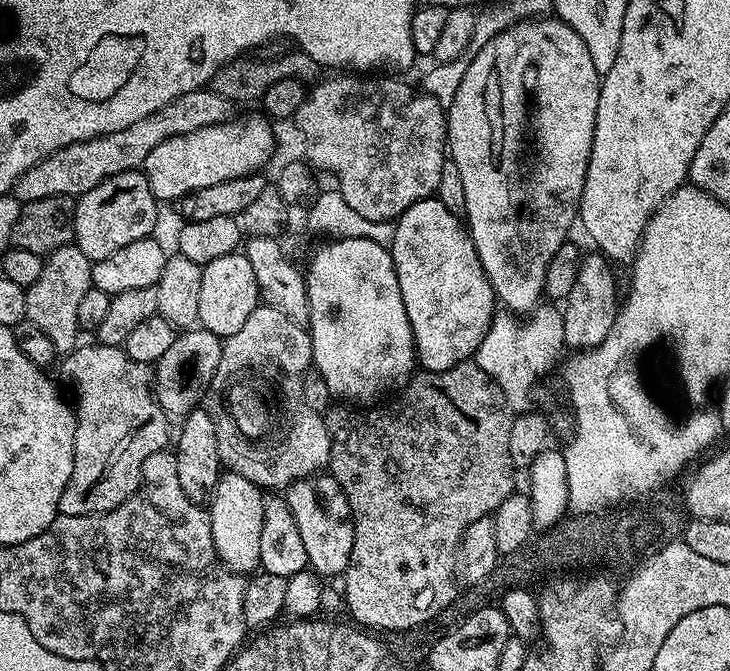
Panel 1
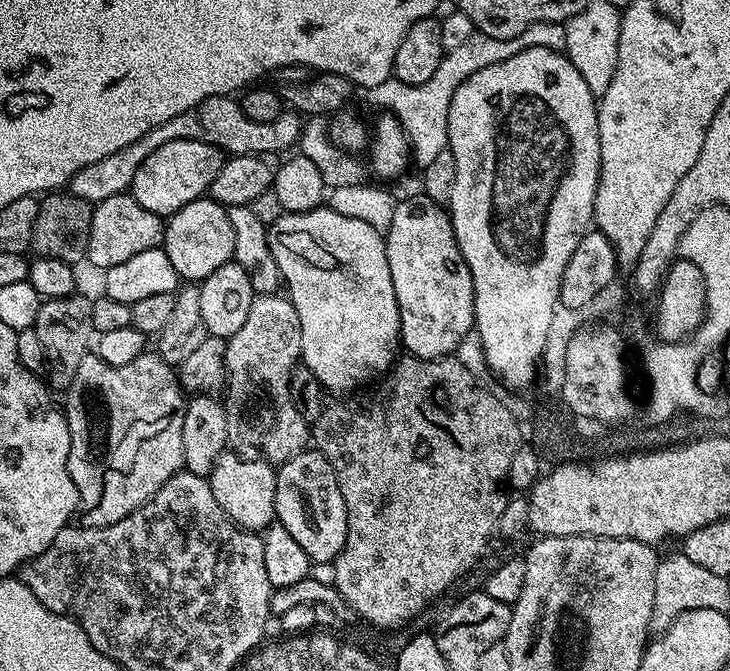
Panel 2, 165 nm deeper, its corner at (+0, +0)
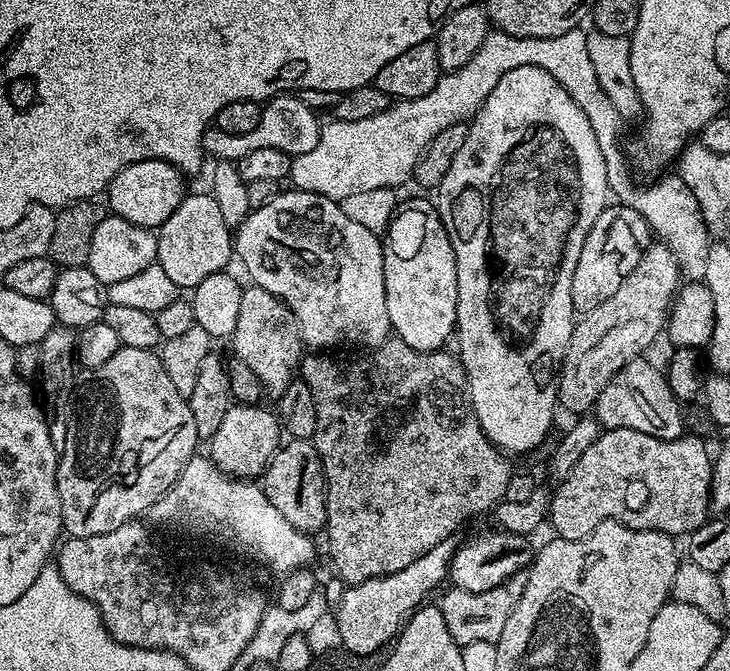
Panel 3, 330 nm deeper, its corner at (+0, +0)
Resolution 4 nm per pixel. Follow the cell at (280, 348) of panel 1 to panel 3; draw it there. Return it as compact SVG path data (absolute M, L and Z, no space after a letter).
M255 286L244 288L242 306L238 310L238 326L230 338L236 347L235 359L246 362L264 387L264 396L279 398L290 386L302 359L300 327L288 305L279 296Z

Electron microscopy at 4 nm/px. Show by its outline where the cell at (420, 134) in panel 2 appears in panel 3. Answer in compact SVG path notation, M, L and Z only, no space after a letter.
M583 27L558 34L558 38L514 38L505 32L489 31L488 37L478 48L478 54L474 54L474 58L470 58L462 70L443 73L430 94L389 103L382 114L374 114L374 118L362 118L359 122L342 122L332 118L329 124L328 121L321 123L314 150L293 159L291 187L298 192L318 194L337 202L361 190L399 189L400 184L413 179L416 163L426 146L430 146L430 142L449 126L471 121L482 102L490 98L490 90L498 86L502 74L518 70L518 66L538 66L558 80L566 94L578 102L590 126L594 126L602 158L606 158L609 193L619 203L638 210L638 214L646 218L649 229L655 235L656 232L660 235L657 236L659 241L667 245L672 257L678 262L678 270L685 281L703 281L714 239L702 218L698 198L694 198L678 174L664 176L657 184L648 184L645 188L639 188L632 181L628 160L620 149L622 117L618 110L614 110L610 98L606 98L594 74L590 53L586 51L587 37L588 32Z

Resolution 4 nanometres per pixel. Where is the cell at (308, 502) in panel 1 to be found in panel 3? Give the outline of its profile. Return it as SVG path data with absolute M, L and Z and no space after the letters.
M289 439L281 443L276 453L272 455L272 461L264 469L262 487L270 506L276 507L300 532L316 534L326 525L326 494L324 493L324 471L322 462L318 458L318 450L312 444L311 439Z

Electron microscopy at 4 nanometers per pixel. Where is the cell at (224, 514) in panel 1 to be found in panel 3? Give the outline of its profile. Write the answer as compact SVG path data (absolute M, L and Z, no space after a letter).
M233 403L232 407L228 409L226 418L222 418L222 422L218 426L218 434L212 436L210 441L210 447L212 447L210 459L227 476L233 478L260 478L263 477L264 469L272 461L272 455L276 453L281 443L282 425L280 417L275 411L267 412L264 406L254 404Z

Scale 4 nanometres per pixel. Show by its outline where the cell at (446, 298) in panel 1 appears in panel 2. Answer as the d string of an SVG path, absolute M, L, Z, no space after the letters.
M423 194L412 196L409 200L401 199L394 210L394 222L390 222L386 233L386 258L390 262L390 278L394 278L394 294L398 302L398 310L400 311L400 340L408 347L407 351L414 356L421 356L423 360L438 360L448 358L455 353L459 343L462 342L468 331L474 328L476 315L474 314L474 282L470 278L470 266L466 266L466 262L462 258L462 250L458 246L458 242L454 238L454 226L452 225L452 217L441 205Z

